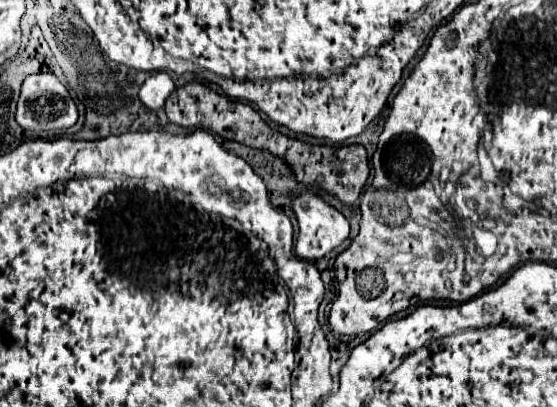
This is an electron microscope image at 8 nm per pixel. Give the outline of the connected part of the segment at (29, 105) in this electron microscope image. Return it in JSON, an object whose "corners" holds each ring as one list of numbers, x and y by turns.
{"corners":[[32,74,24,80,20,100,18,100,18,110,16,110,16,122,24,130,60,130,60,128,70,128,78,120,78,110,74,100,70,98,68,88,54,76,54,74]]}

